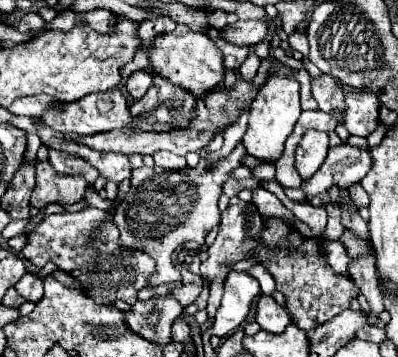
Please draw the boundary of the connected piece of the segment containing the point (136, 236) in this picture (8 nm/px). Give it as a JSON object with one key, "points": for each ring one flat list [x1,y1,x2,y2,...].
{"points":[[236,145,236,149,212,169,206,167,204,157,196,169,176,173,154,173,146,177,144,169,134,169,130,179,132,187,116,207,114,221,120,229,122,245,128,245,130,249,146,249,146,253,156,259,156,273,150,279,150,287,180,281,180,271,172,265,172,253,184,241,204,241,206,231,218,225,220,211,216,203,222,195,222,183,230,179,230,173,240,167,240,159,246,155,244,145]]}

